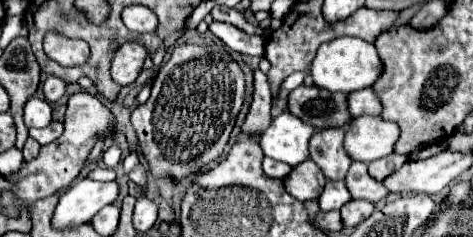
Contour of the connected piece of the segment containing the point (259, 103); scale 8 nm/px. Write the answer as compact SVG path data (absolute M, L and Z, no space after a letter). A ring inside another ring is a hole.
M256 69L254 71L254 101L250 105L246 121L242 125L244 133L260 137L262 131L268 129L268 125L272 121L272 117L270 117L270 101L272 101L272 95L270 95L268 79L260 69Z

